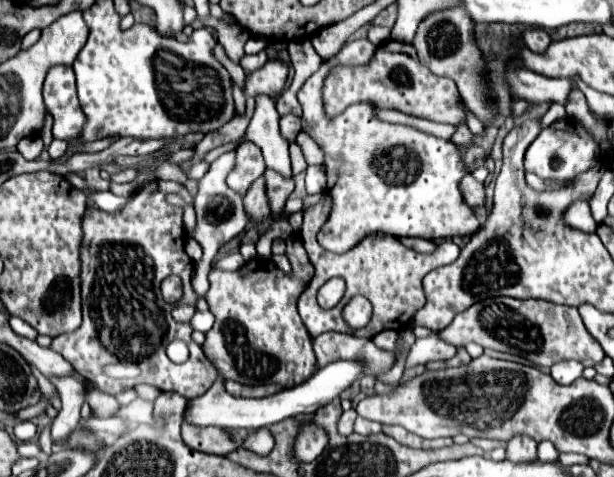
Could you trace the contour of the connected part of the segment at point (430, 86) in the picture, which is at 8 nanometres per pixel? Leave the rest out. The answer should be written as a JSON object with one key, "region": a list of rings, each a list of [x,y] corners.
{"region":[[[386,42],[378,46],[374,60],[366,68],[336,68],[330,72],[324,84],[324,104],[328,116],[336,116],[348,104],[368,100],[378,108],[400,110],[410,116],[426,118],[432,122],[444,124],[462,124],[466,122],[466,112],[462,110],[460,92],[450,78],[440,78],[432,74],[420,60],[418,54],[412,54],[408,44]]]}

